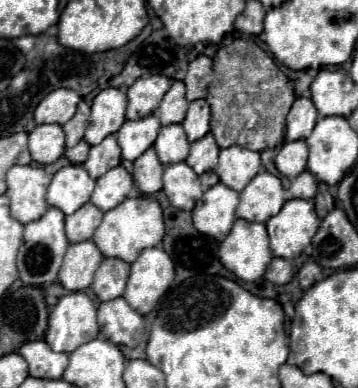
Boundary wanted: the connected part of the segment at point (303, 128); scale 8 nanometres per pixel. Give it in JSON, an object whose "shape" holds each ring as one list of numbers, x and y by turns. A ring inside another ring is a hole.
{"shape":[[298,97,286,119,286,141,306,139,318,121,318,111,308,97]]}

